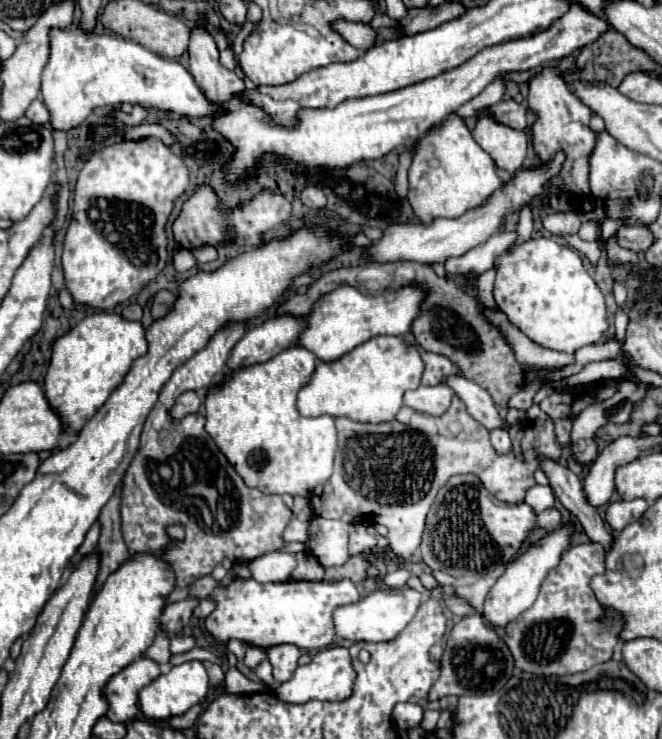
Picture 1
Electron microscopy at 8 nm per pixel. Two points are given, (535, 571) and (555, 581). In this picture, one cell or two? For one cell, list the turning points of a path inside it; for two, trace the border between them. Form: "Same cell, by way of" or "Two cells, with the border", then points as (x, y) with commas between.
Two cells, with the border (512, 621), (533, 605), (539, 594), (543, 579), (545, 579), (551, 569), (557, 567), (561, 560), (561, 555), (571, 545)

